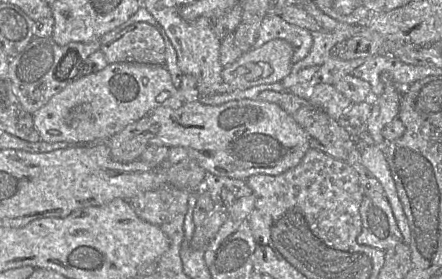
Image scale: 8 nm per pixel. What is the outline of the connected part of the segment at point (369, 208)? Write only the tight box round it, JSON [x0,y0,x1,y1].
[357,196,403,251]

